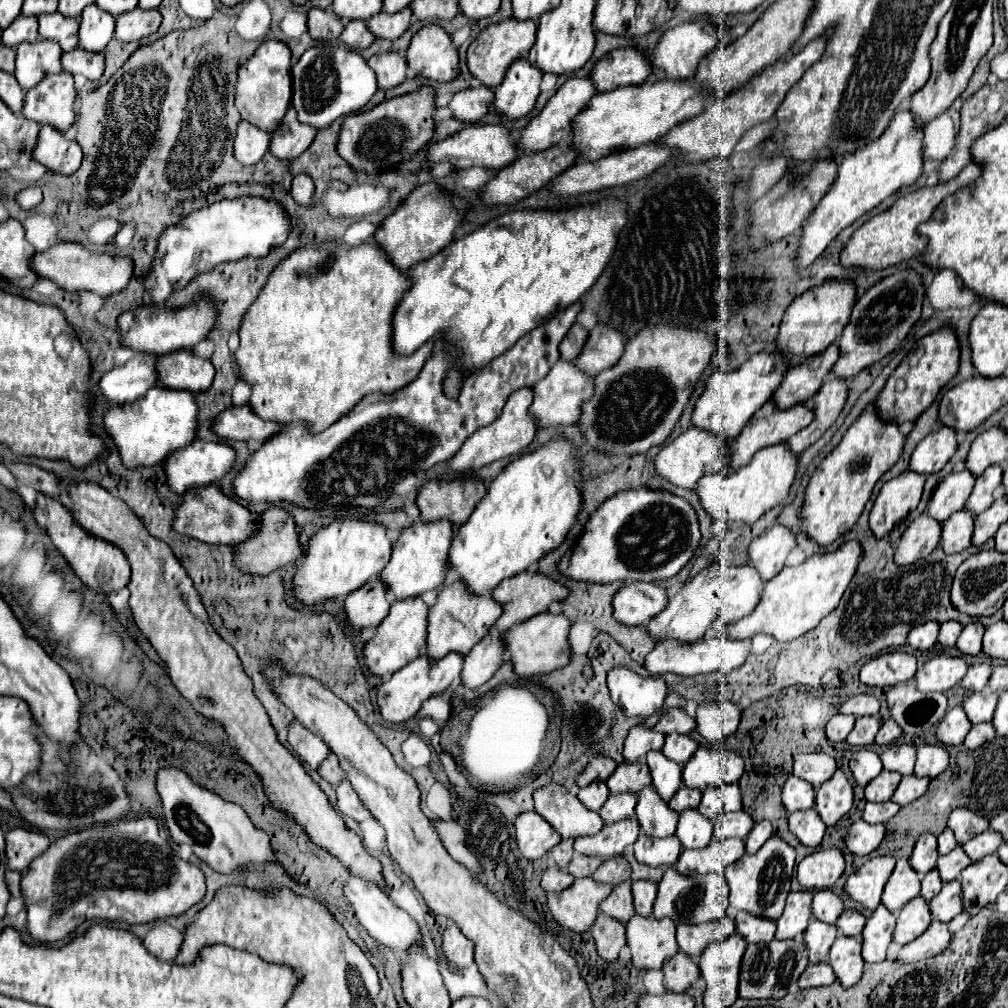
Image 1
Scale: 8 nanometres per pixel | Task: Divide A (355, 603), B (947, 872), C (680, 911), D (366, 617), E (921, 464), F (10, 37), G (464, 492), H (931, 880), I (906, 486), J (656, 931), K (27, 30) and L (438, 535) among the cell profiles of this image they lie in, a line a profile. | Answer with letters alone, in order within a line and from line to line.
A D
B
C
E
F K
G
H
I
J
L

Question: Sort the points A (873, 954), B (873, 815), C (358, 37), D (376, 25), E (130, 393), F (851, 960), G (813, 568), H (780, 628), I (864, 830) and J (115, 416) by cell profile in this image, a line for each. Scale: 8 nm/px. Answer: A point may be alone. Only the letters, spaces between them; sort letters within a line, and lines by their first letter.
A
B
C
D
E
F
G H
I
J

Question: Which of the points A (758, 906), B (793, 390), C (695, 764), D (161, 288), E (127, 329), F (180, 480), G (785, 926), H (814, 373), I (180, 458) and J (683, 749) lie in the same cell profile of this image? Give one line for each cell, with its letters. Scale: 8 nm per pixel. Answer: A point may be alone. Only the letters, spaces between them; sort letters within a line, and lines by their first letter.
A
B H
C
D
E
F I
G
J

